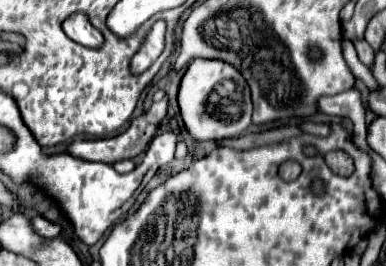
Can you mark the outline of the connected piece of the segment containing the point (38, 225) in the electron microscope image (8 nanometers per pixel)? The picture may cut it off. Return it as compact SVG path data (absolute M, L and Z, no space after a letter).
M34 215L32 219L30 219L34 225L34 231L38 233L38 235L42 235L42 237L56 237L58 233L60 233L60 227L58 225L54 225L54 223L50 223L50 221L46 221L44 217L40 217L40 215Z

